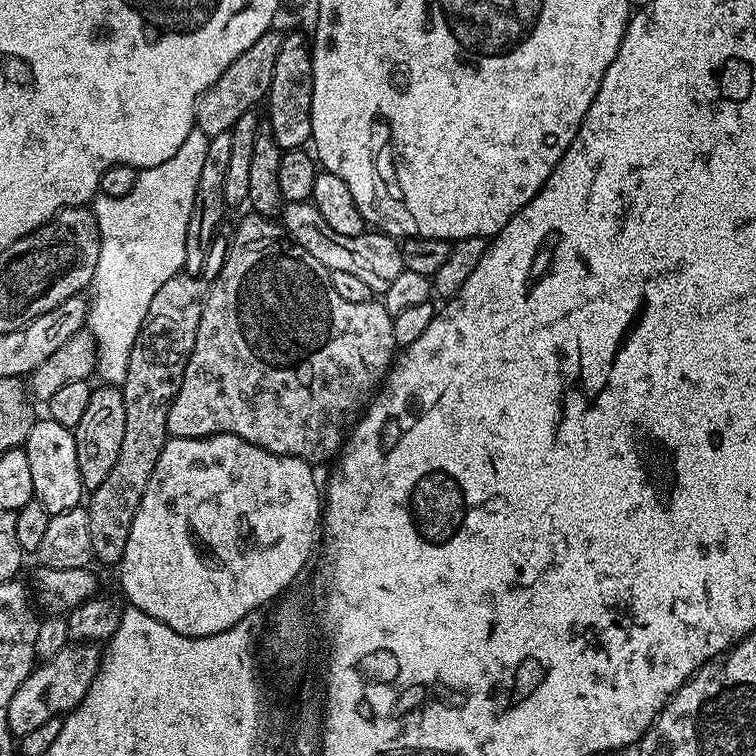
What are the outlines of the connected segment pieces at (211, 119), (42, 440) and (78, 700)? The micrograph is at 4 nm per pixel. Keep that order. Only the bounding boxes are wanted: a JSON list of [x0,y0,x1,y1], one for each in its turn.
[[196,30,284,137],[22,418,86,513],[8,642,102,738]]

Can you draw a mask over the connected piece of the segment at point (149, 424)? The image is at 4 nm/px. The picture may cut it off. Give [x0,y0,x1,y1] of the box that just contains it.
[86,274,206,565]

